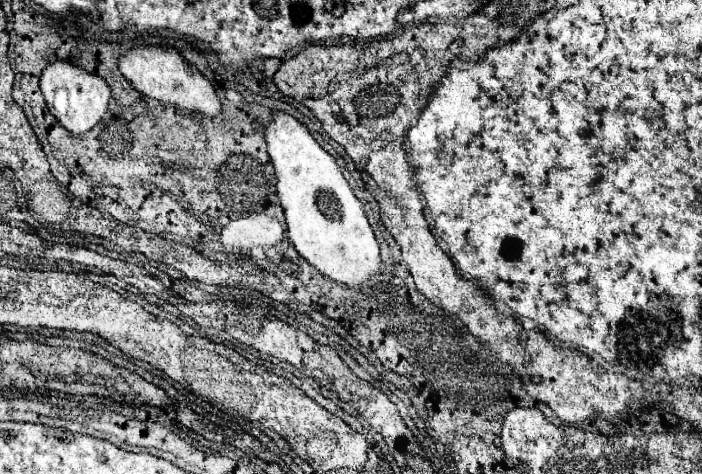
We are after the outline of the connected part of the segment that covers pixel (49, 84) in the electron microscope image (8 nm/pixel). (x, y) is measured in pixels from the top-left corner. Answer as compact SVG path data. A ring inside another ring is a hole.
M62 60L44 68L40 76L40 90L44 94L50 114L74 136L82 136L88 130L92 130L108 110L108 100L110 100L108 84L96 74L88 74Z

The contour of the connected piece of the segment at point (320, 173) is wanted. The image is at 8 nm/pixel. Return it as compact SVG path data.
M276 112L274 120L266 128L268 154L274 162L276 178L278 178L278 196L284 208L288 236L296 248L296 252L306 258L320 274L324 276L366 276L370 280L382 268L380 244L374 238L374 232L364 214L362 202L352 194L346 178L342 176L336 160L310 136L308 128L300 124L294 116L286 112Z

